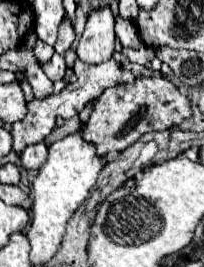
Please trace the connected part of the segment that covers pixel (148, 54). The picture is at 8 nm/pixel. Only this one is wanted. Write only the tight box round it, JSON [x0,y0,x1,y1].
[121,47,155,65]

